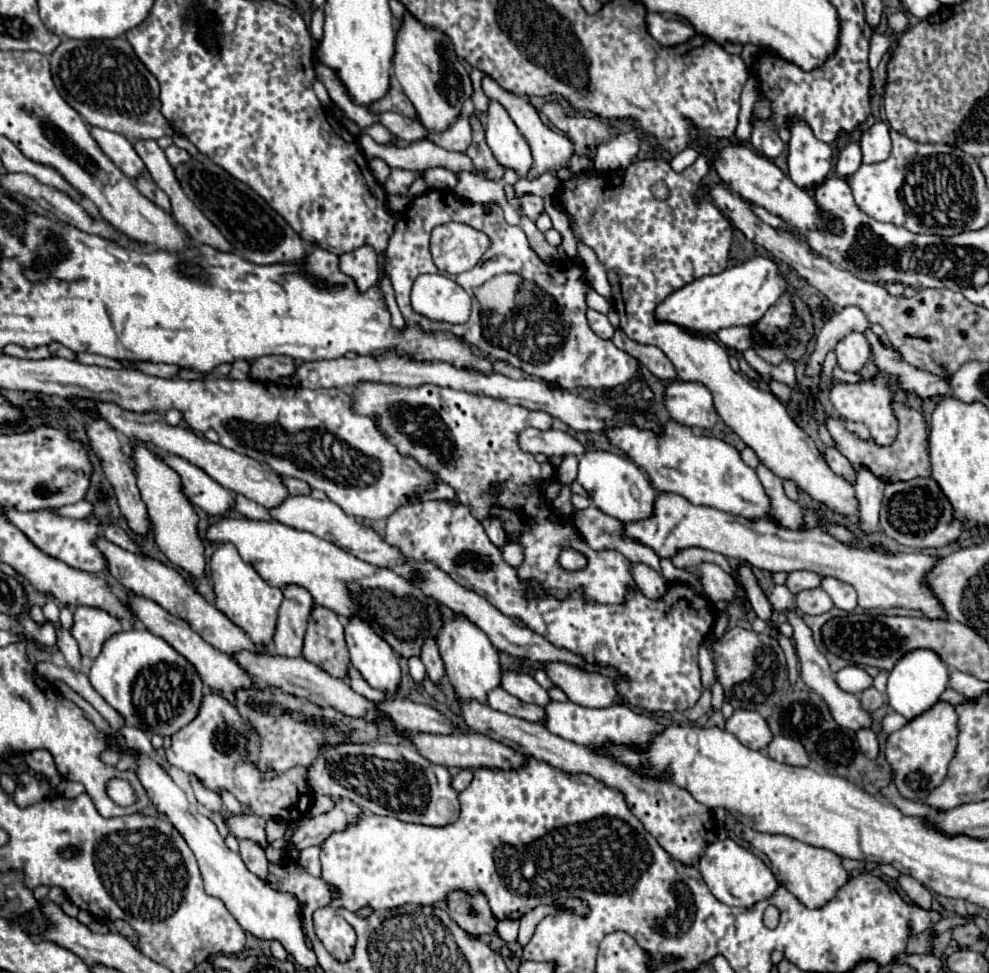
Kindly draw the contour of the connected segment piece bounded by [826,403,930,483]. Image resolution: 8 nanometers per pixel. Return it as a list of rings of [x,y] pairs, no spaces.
[[[892,403],[892,411],[898,419],[898,437],[892,445],[880,447],[872,443],[872,439],[862,441],[854,431],[848,431],[838,417],[828,417],[828,431],[836,443],[836,449],[850,461],[858,463],[866,469],[870,469],[878,479],[884,483],[898,483],[898,481],[908,481],[916,477],[928,477],[930,475],[930,457],[928,457],[928,429],[926,429],[926,419],[922,411],[908,407],[904,403]]]

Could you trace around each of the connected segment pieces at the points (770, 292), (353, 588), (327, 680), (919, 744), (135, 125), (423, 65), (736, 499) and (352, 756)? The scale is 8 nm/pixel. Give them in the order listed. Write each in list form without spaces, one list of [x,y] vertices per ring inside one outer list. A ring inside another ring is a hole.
[[[754,257],[738,267],[724,269],[718,275],[700,277],[692,281],[688,287],[668,295],[660,307],[656,307],[656,319],[664,319],[666,323],[676,323],[692,335],[712,335],[724,327],[744,325],[754,327],[762,315],[776,303],[776,299],[784,293],[786,279],[778,273],[778,267],[766,257]]]
[[[224,517],[208,527],[208,539],[216,543],[234,543],[240,557],[250,563],[270,585],[282,589],[296,583],[312,593],[316,605],[328,607],[342,617],[358,615],[370,621],[376,633],[384,637],[402,657],[420,655],[424,639],[436,637],[442,627],[442,615],[438,611],[440,603],[426,597],[416,585],[390,569],[370,565],[308,531],[298,531],[282,523]]]
[[[240,651],[238,655],[234,655],[234,659],[240,663],[240,667],[244,667],[256,681],[268,685],[268,687],[278,687],[284,693],[296,695],[300,699],[306,699],[310,703],[316,703],[320,707],[332,707],[348,717],[358,717],[358,719],[368,719],[370,723],[376,723],[380,717],[380,711],[376,707],[374,701],[364,699],[362,695],[354,693],[342,679],[336,679],[332,675],[328,675],[326,671],[320,671],[320,667],[316,667],[314,663],[308,663],[306,659],[298,657],[298,659],[290,659],[290,657],[280,657],[280,655],[266,655],[266,653],[248,653],[248,651]]]
[[[938,701],[922,715],[908,721],[900,731],[894,731],[886,739],[884,755],[894,773],[894,785],[904,799],[924,799],[932,789],[936,789],[946,777],[948,765],[956,755],[958,747],[958,715],[950,703]]]
[[[126,37],[88,41],[62,39],[60,47],[50,55],[50,65],[58,93],[88,125],[124,133],[128,141],[160,139],[162,135],[174,133],[160,113],[158,81],[136,57]]]
[[[406,13],[406,19],[398,31],[394,75],[400,81],[404,95],[418,111],[418,119],[428,133],[444,133],[450,129],[458,119],[464,101],[470,99],[474,91],[470,75],[458,61],[450,39],[436,29],[426,29],[410,13]]]
[[[672,419],[664,423],[664,433],[660,435],[640,431],[636,427],[622,427],[608,431],[608,439],[614,447],[630,455],[648,479],[654,481],[658,491],[672,491],[686,497],[694,505],[708,505],[746,519],[768,515],[770,499],[766,497],[756,471],[750,469],[740,459],[740,453],[724,441],[696,435],[690,427],[678,425]]]
[[[382,741],[374,743],[340,743],[340,745],[322,745],[316,761],[308,769],[308,787],[314,795],[344,797],[360,805],[366,813],[380,817],[398,817],[400,821],[420,823],[430,827],[444,827],[454,823],[460,815],[460,797],[452,787],[452,773],[424,759],[412,745],[390,745]]]

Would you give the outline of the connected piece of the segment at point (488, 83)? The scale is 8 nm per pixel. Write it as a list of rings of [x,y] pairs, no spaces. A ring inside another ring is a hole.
[[[484,77],[484,79],[482,79],[482,91],[486,93],[488,99],[498,101],[498,103],[510,113],[512,121],[516,123],[516,127],[518,127],[518,129],[522,131],[522,135],[526,137],[526,141],[528,141],[528,145],[530,145],[530,149],[532,149],[532,159],[534,159],[534,167],[532,167],[532,171],[528,173],[528,179],[536,179],[538,175],[542,175],[544,171],[548,171],[548,169],[552,169],[552,167],[570,167],[570,157],[572,157],[572,143],[570,143],[570,139],[568,139],[564,133],[558,133],[558,131],[546,127],[546,125],[542,123],[542,119],[540,119],[538,111],[536,111],[528,101],[524,101],[522,97],[518,97],[518,95],[514,95],[514,93],[504,91],[492,77]]]

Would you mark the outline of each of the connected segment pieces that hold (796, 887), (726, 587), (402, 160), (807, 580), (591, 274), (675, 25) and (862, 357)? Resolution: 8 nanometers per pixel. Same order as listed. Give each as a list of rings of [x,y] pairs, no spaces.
[[[742,825],[736,827],[736,835],[744,837],[752,847],[756,847],[758,851],[762,851],[770,863],[772,869],[778,869],[776,879],[790,891],[794,893],[806,907],[822,907],[824,903],[828,903],[834,893],[848,881],[848,873],[844,871],[840,857],[828,849],[822,847],[812,847],[808,843],[802,843],[798,839],[792,837],[784,837],[784,835],[764,835],[764,833],[756,833],[750,829],[744,829]]]
[[[702,563],[698,567],[698,573],[700,573],[700,583],[704,587],[704,595],[710,601],[716,603],[720,599],[730,599],[730,603],[734,603],[736,585],[734,585],[734,579],[726,575],[726,571],[722,571],[714,563]]]
[[[362,135],[358,143],[368,159],[380,157],[386,161],[390,169],[398,167],[416,173],[424,173],[432,167],[446,167],[456,173],[474,171],[473,162],[466,154],[446,151],[428,139],[410,143],[406,147],[396,147],[396,145],[378,145],[370,135]]]
[[[792,571],[792,573],[788,573],[786,587],[794,595],[804,589],[816,589],[816,587],[820,587],[820,575],[812,573],[812,571]]]
[[[576,239],[576,247],[578,247],[578,257],[582,261],[584,273],[586,273],[588,281],[590,281],[592,289],[596,293],[600,293],[604,299],[608,299],[610,304],[613,304],[612,287],[610,287],[610,281],[608,281],[608,275],[606,275],[606,267],[598,261],[594,249],[588,247],[584,241]]]
[[[648,13],[646,25],[648,25],[648,33],[664,47],[686,43],[690,37],[696,35],[692,25],[676,19],[664,19],[660,13]]]
[[[862,333],[846,335],[836,347],[836,357],[838,357],[840,369],[850,371],[850,373],[860,371],[870,357],[870,347],[868,347],[866,337]]]

